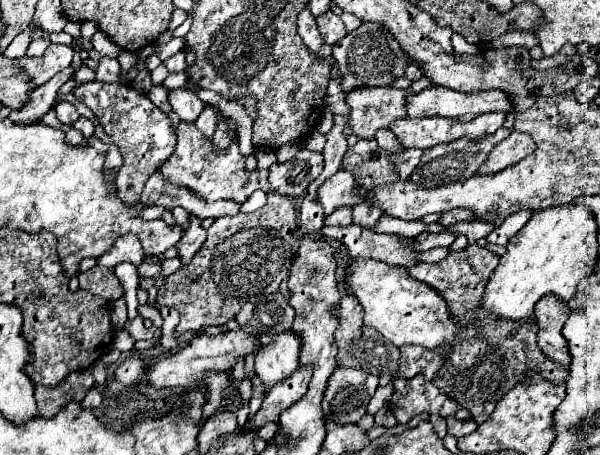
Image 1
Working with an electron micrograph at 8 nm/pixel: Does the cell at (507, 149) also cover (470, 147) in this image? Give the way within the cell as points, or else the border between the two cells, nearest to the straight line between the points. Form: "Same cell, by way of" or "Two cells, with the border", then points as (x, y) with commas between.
Two cells, with the border (477, 175), (482, 164), (488, 159), (488, 154), (502, 140), (510, 136), (511, 133)

